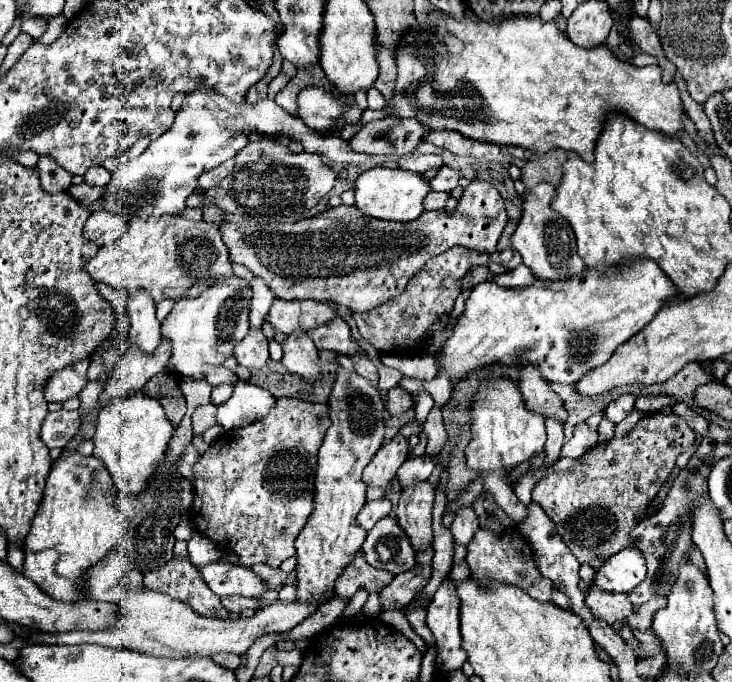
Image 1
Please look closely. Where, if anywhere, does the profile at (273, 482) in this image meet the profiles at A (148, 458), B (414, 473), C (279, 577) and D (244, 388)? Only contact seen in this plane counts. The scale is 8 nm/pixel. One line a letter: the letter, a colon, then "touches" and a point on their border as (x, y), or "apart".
A: apart
B: apart
C: touches (265, 563)
D: touches (252, 421)

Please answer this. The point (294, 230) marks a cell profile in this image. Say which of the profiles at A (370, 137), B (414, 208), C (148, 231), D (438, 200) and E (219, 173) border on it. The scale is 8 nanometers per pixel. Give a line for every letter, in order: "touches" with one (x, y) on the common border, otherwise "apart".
A: apart
B: touches (386, 219)
C: touches (224, 243)
D: touches (435, 210)
E: apart

